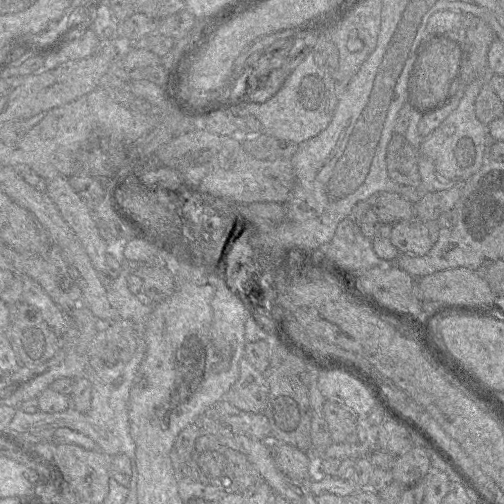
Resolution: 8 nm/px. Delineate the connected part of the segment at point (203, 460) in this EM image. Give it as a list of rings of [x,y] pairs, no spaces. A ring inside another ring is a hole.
[[[213,435],[197,438],[187,463],[181,463],[179,477],[187,477],[205,485],[215,486],[222,493],[243,493],[262,479],[259,472],[242,452],[221,444]]]

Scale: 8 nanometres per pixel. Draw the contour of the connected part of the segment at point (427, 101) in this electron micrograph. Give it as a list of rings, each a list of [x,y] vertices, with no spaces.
[[[446,40],[423,42],[419,46],[411,81],[411,100],[416,107],[432,107],[445,97],[458,58],[457,47]]]

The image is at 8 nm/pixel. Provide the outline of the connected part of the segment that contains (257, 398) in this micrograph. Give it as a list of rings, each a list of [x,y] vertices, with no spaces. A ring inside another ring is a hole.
[[[245,358],[239,362],[239,377],[226,393],[224,400],[236,408],[251,413],[263,413],[268,398],[268,383]]]

